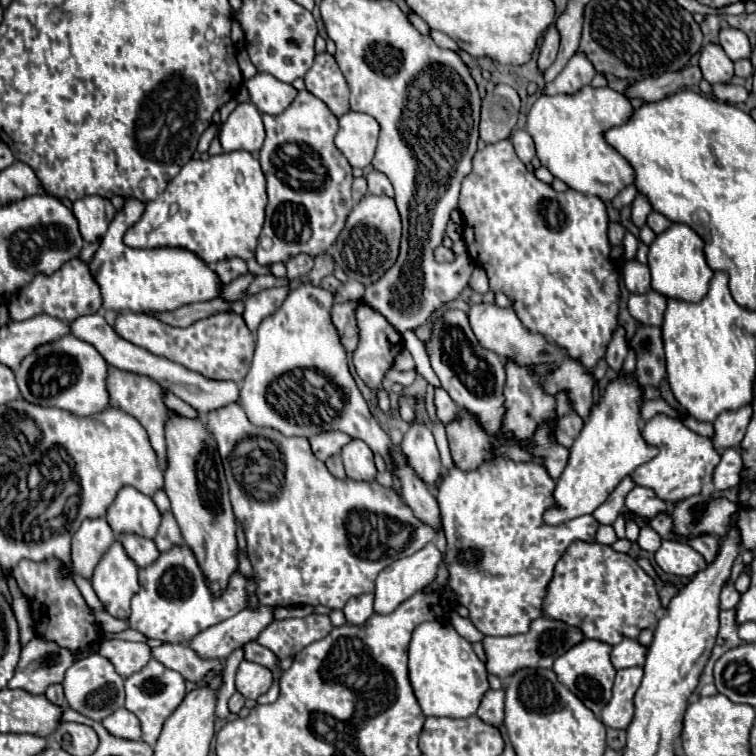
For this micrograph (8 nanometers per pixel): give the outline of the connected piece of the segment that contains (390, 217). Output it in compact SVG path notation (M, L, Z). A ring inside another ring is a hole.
M366 195L348 215L342 233L332 245L330 253L334 261L342 267L348 279L366 285L376 283L396 261L400 245L400 215L394 199L386 195Z

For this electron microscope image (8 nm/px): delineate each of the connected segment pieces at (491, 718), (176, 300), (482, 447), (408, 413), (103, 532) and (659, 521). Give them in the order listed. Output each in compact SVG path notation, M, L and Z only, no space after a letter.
M504 689L500 691L488 691L482 699L482 705L476 713L484 723L500 729L500 725L504 723Z
M126 199L90 261L90 269L102 291L102 309L116 313L174 311L182 305L216 299L224 289L222 281L218 281L218 273L188 249L132 249L122 243L126 229L134 225L142 213L142 201Z
M460 411L460 415L458 421L446 425L452 459L460 469L476 469L492 459L490 445L496 443L496 439L486 435L470 413Z
M402 397L402 401L400 401L400 415L402 415L402 419L406 423L414 421L414 399Z
M86 519L72 537L72 571L90 579L94 565L98 565L102 553L112 545L112 541L114 531L106 519Z
M668 513L656 515L654 519L650 519L650 521L648 521L648 525L650 525L652 529L656 529L656 531L660 533L660 537L668 537L668 539L684 541L684 539L680 539L680 537L676 537L676 535L672 533L672 519L670 519L670 515L668 515Z

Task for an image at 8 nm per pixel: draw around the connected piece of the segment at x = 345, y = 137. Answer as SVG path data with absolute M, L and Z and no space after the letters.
M348 111L340 117L340 131L336 135L336 147L344 153L352 167L364 169L372 163L380 125L374 117L358 111Z

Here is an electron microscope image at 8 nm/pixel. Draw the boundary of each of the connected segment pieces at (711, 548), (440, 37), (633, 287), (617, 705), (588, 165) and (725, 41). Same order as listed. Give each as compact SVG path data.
M702 535L702 537L698 537L698 539L684 541L684 543L692 545L692 547L706 559L706 563L714 563L714 559L716 559L718 553L720 553L720 541L718 541L718 537L714 537L714 535Z
M432 31L432 35L430 35L432 39L434 39L434 43L438 45L438 47L442 47L442 49L450 49L450 51L460 51L460 47L458 47L458 43L454 41L454 39L450 39L446 33L440 33L440 31Z
M628 261L622 269L626 289L630 293L646 293L650 289L650 269L638 261Z
M642 667L620 669L614 679L612 701L602 709L602 723L614 729L626 729L634 717L634 693L642 681Z
M588 85L574 95L542 95L528 113L526 129L536 143L541 165L554 177L578 193L596 195L608 203L636 179L632 165L604 139L608 129L624 125L630 117L634 117L634 109L622 93L608 87L592 89Z
M722 29L720 31L720 45L722 49L726 51L726 55L732 59L732 61L738 61L738 59L744 59L744 57L750 57L752 49L750 49L750 41L748 41L748 35L740 29Z

